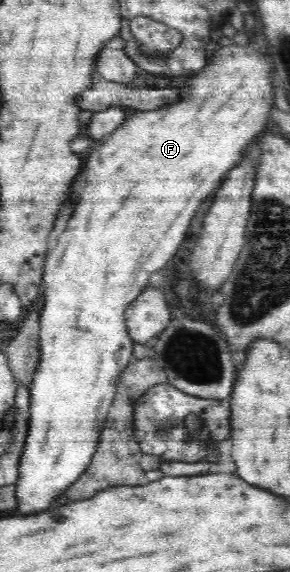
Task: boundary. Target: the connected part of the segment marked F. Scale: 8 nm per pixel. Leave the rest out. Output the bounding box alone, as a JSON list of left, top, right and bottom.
[16,42,274,514]

